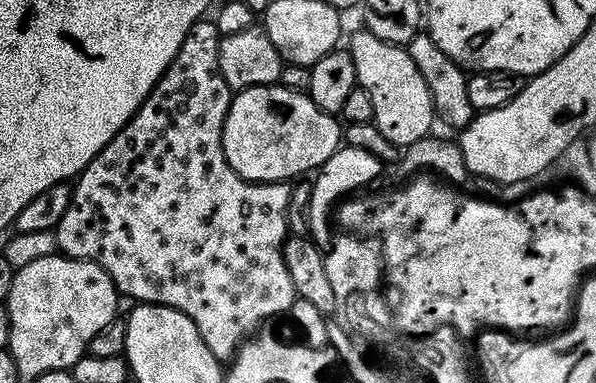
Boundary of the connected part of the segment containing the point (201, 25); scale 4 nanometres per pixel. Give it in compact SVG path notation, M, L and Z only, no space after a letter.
M202 19L196 21L175 59L167 67L167 71L155 83L155 87L147 95L147 99L135 111L135 115L126 125L124 125L91 159L91 163L76 178L73 185L73 198L63 214L63 219L59 219L56 227L57 248L64 256L74 257L80 261L93 261L115 283L118 294L134 297L132 300L146 305L166 305L172 309L183 311L191 323L199 331L203 343L215 355L215 359L222 363L228 362L233 354L241 347L241 342L250 335L258 332L260 321L265 321L268 317L273 317L276 313L288 314L292 310L295 294L291 275L287 271L287 263L283 259L282 247L288 230L288 203L290 197L290 186L284 181L267 181L258 183L255 181L244 181L242 177L227 163L227 155L223 155L223 123L229 110L231 100L231 90L227 79L223 79L223 71L219 71L219 43L222 35L217 30L216 20Z

